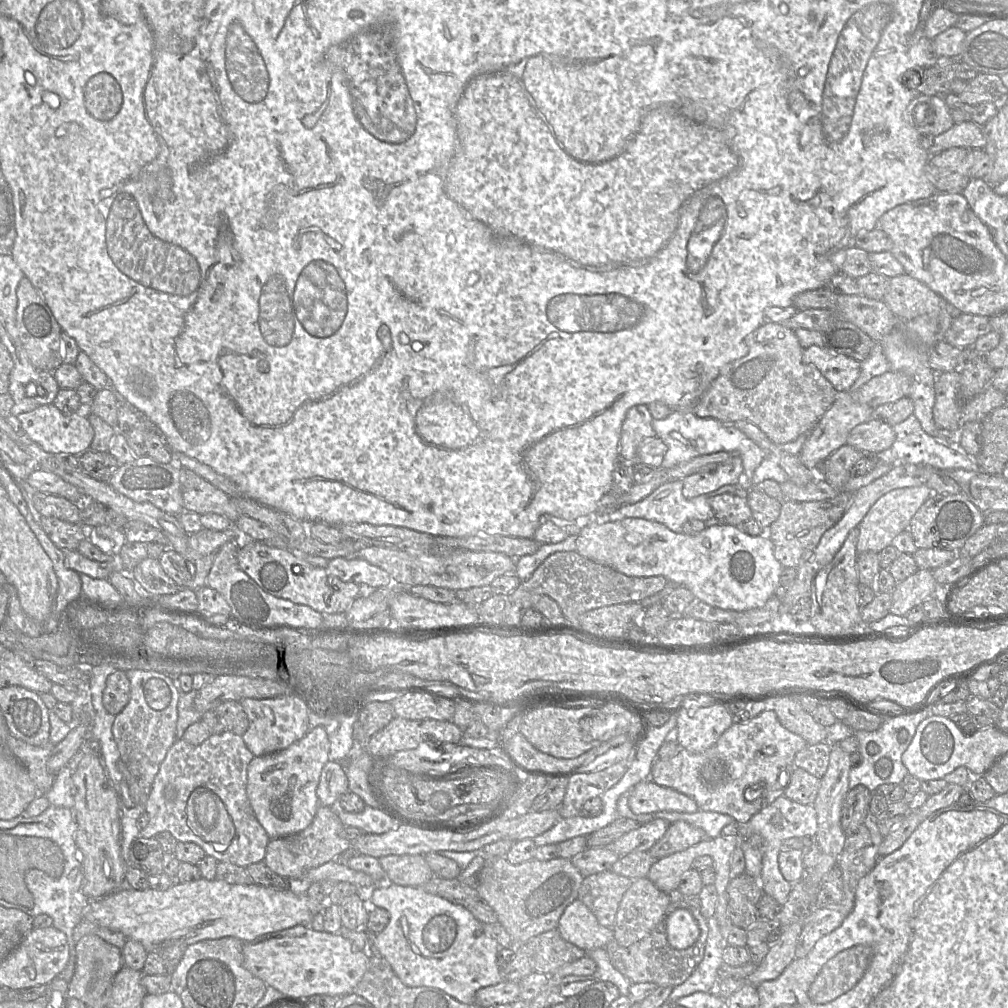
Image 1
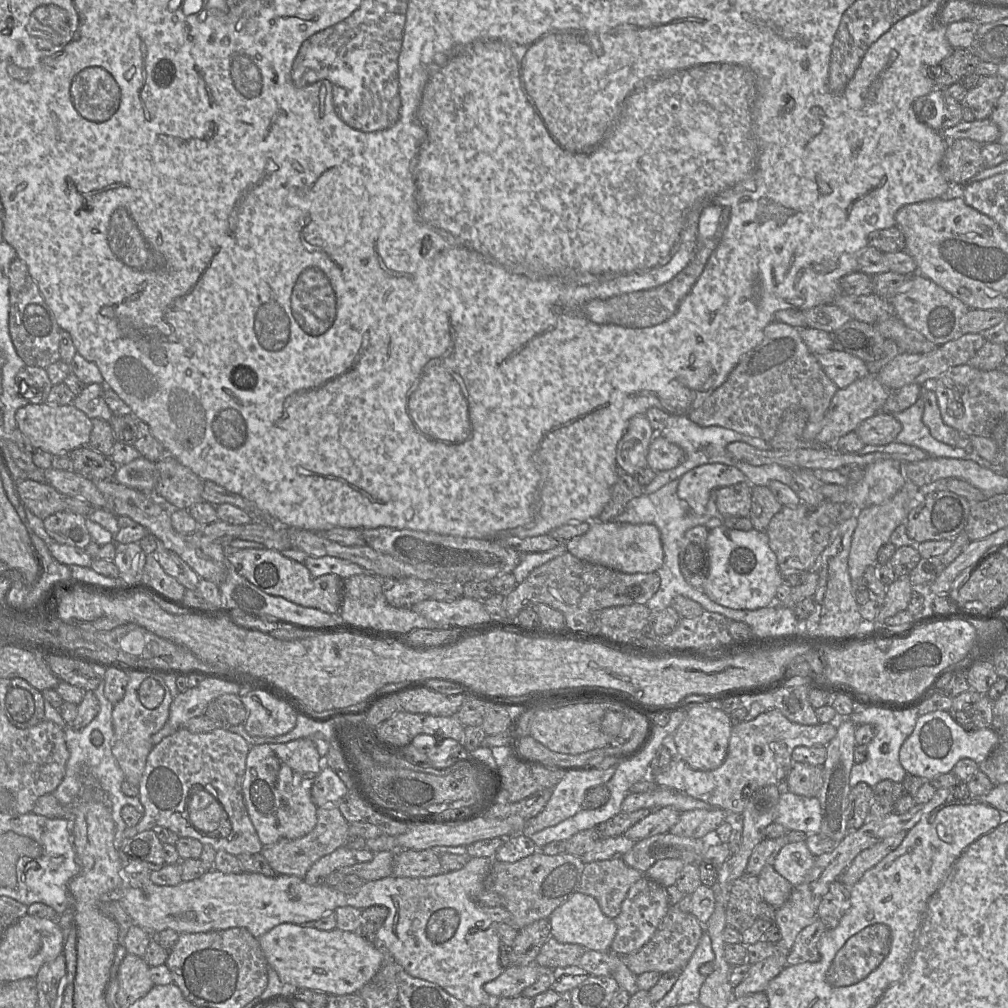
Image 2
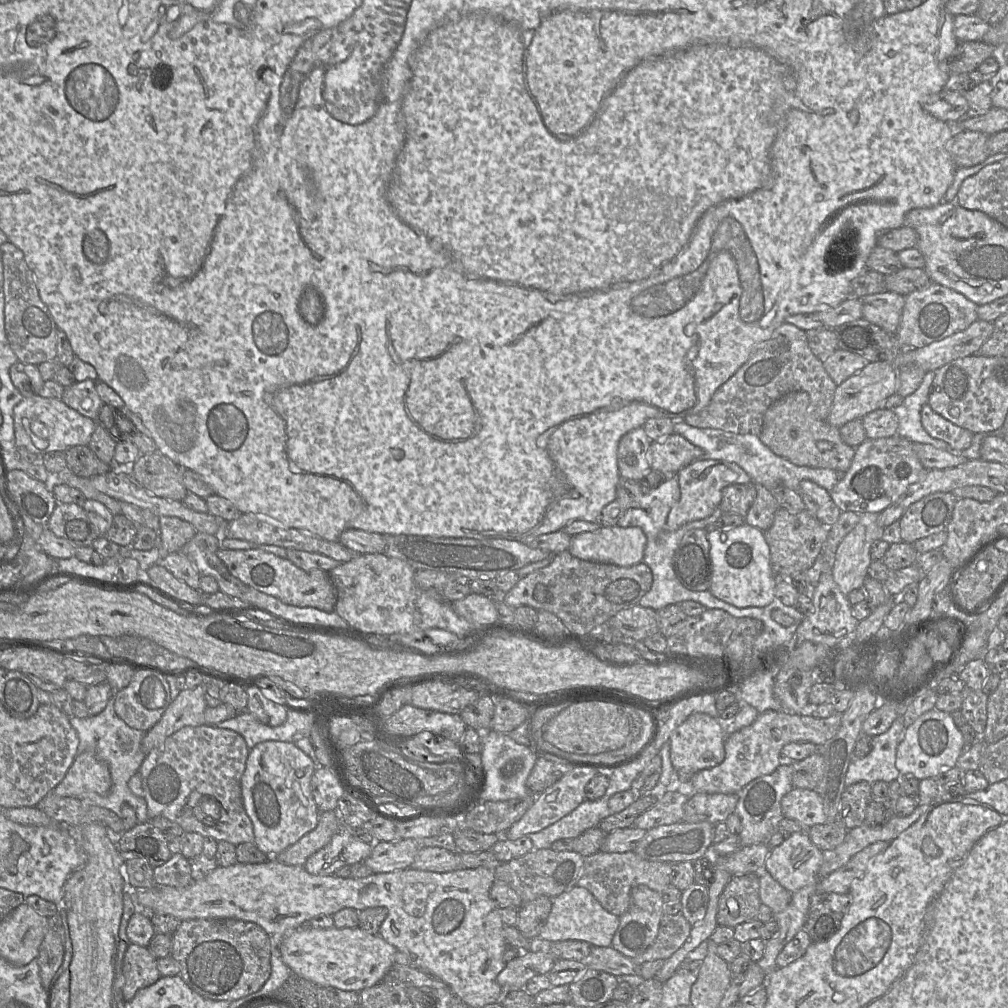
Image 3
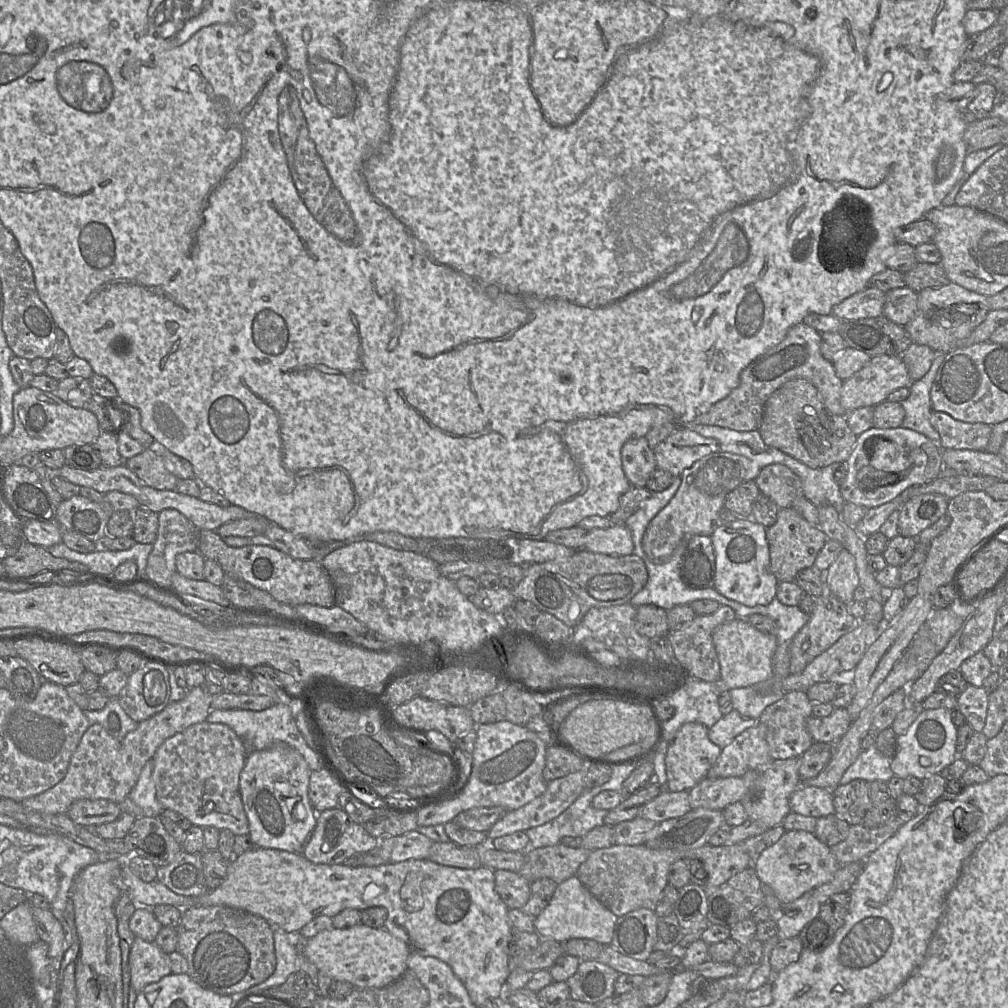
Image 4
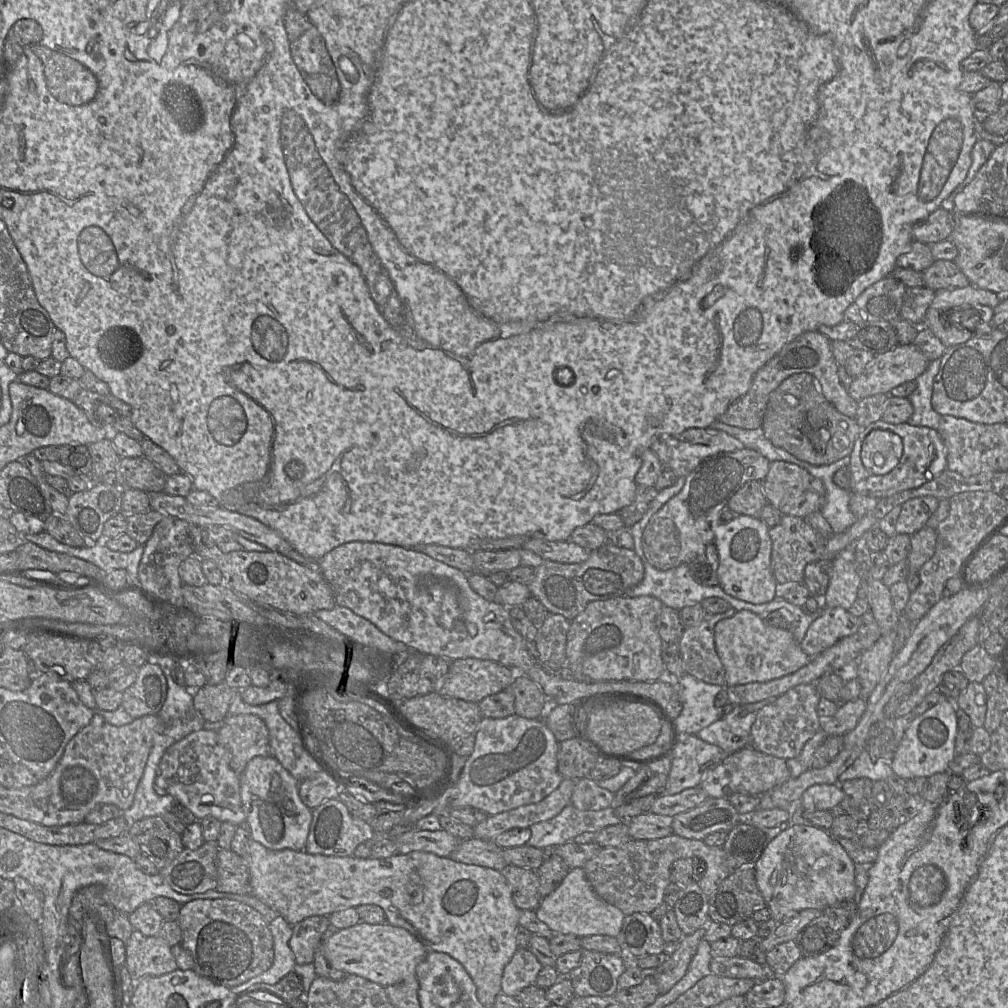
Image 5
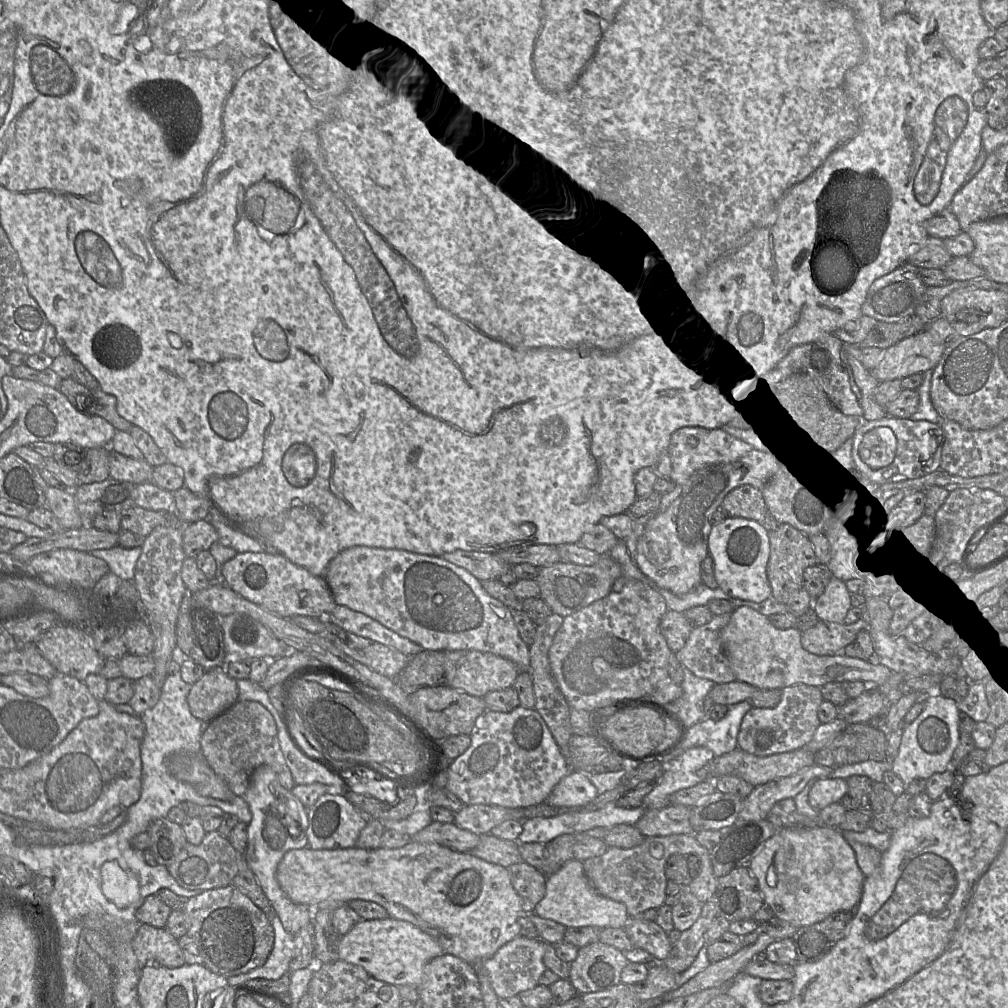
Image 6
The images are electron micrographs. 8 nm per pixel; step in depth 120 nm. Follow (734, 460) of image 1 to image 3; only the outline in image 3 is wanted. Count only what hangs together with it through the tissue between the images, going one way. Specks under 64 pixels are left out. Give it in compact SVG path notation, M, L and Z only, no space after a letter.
M699 459L693 461L677 473L680 487L680 499L671 508L667 520L666 530L675 531L684 524L709 517L719 506L722 490L732 484L751 482L747 472L738 464L724 460Z

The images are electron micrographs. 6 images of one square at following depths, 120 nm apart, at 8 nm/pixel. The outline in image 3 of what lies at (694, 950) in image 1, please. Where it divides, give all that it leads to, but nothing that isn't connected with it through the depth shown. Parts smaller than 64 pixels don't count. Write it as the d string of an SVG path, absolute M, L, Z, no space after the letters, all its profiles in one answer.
M682 913L663 915L654 942L632 960L639 966L645 962L669 959L688 939L692 926Z

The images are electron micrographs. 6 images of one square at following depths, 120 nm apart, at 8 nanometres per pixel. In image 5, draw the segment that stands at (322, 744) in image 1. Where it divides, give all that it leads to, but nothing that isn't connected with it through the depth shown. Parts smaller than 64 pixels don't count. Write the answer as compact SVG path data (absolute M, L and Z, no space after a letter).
M273 756L254 757L240 775L240 797L251 839L273 851L305 849L312 821L312 810L299 796L300 782Z

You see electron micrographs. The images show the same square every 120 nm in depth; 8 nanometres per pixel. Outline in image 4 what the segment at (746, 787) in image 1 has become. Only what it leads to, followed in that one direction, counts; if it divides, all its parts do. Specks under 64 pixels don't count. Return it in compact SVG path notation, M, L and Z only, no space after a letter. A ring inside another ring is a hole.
M835 708L827 717L811 716L807 720L807 730L814 742L836 743L852 724L847 708ZM758 722L722 749L720 757L707 773L707 777L740 777L748 771L762 770L771 761L766 741L766 726Z

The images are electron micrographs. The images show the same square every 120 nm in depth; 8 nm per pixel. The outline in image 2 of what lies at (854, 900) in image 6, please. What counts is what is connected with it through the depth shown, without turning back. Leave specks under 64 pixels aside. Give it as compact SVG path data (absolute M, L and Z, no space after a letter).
M792 842L780 850L773 861L773 867L795 887L805 881L814 861L815 857L806 842Z

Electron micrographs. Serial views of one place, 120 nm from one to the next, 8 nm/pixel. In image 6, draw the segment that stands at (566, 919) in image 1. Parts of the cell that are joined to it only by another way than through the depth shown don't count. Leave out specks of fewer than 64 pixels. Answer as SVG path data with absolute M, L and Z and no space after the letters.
M575 858L558 871L547 875L546 893L536 905L534 913L554 920L565 927L595 926L599 928L625 928L629 915L624 903L604 897L596 892L586 875L583 862Z

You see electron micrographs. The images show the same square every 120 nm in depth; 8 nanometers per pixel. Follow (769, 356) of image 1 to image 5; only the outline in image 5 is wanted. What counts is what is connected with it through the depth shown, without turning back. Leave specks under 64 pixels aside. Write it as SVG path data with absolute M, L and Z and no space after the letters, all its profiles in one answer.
M806 331L786 344L753 376L748 391L719 416L717 421L743 429L762 427L767 403L771 393L793 374L808 373L818 380L819 391L840 413L855 419L858 402L848 393L838 375L838 364L831 349L831 340L819 331Z

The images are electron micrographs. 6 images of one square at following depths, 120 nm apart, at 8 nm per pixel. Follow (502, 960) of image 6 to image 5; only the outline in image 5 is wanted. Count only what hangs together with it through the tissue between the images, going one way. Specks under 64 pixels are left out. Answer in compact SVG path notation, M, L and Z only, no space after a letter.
M518 948L503 971L501 993L515 997L524 988L535 984L542 968L529 949Z

